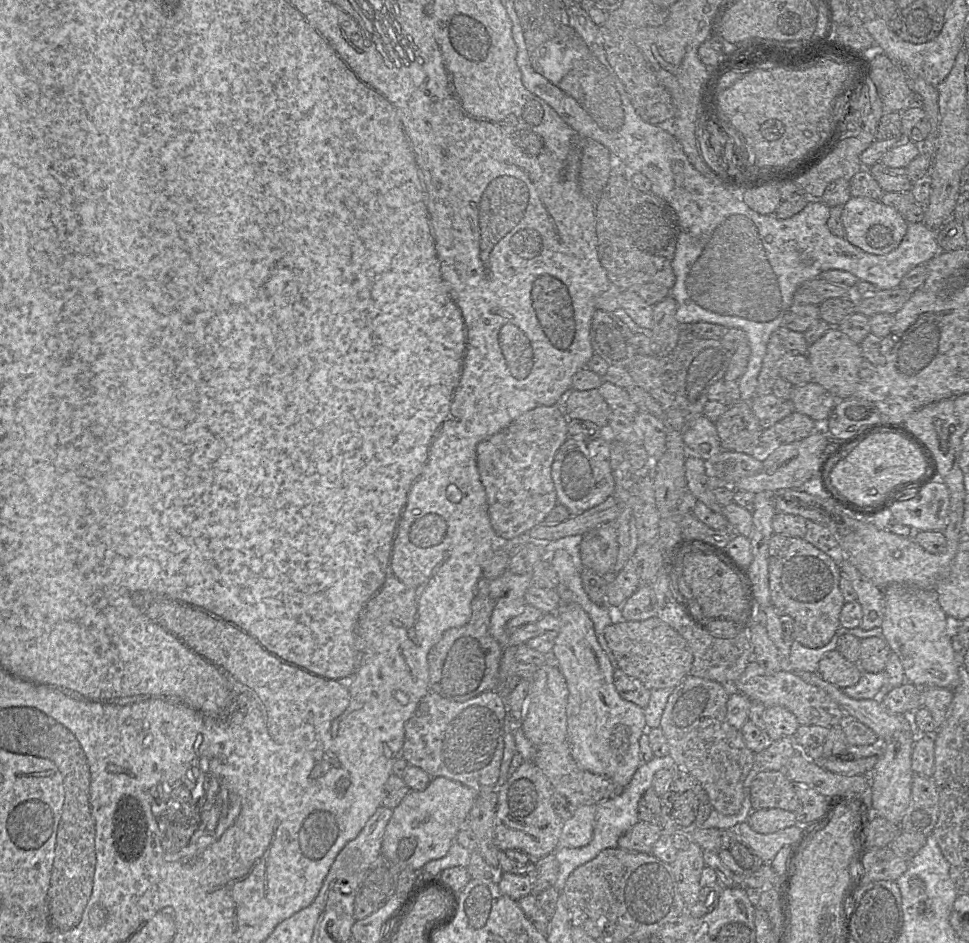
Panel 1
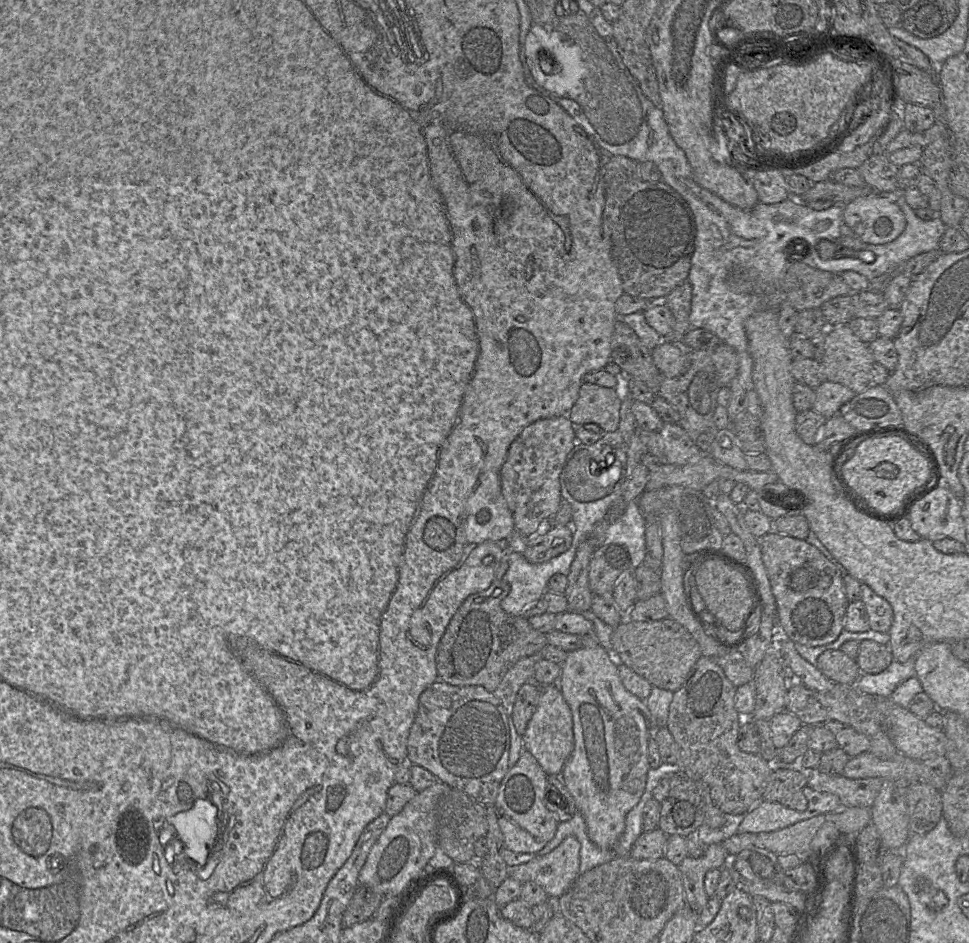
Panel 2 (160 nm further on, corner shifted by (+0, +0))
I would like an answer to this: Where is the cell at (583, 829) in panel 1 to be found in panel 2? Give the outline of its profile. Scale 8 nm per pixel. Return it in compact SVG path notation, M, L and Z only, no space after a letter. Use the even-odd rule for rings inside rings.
M566 837L550 853L516 866L508 866L508 876L522 884L534 882L540 885L548 896L561 897L579 876L580 843L573 837Z

